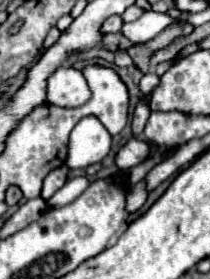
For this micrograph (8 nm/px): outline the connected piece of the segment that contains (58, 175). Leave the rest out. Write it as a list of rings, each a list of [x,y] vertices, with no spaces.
[[[60,166],[58,170],[52,170],[52,172],[46,176],[46,182],[44,182],[44,186],[42,186],[42,194],[40,194],[40,196],[48,202],[48,200],[54,196],[54,192],[64,186],[66,180],[68,180],[68,168],[66,168],[66,166]]]

